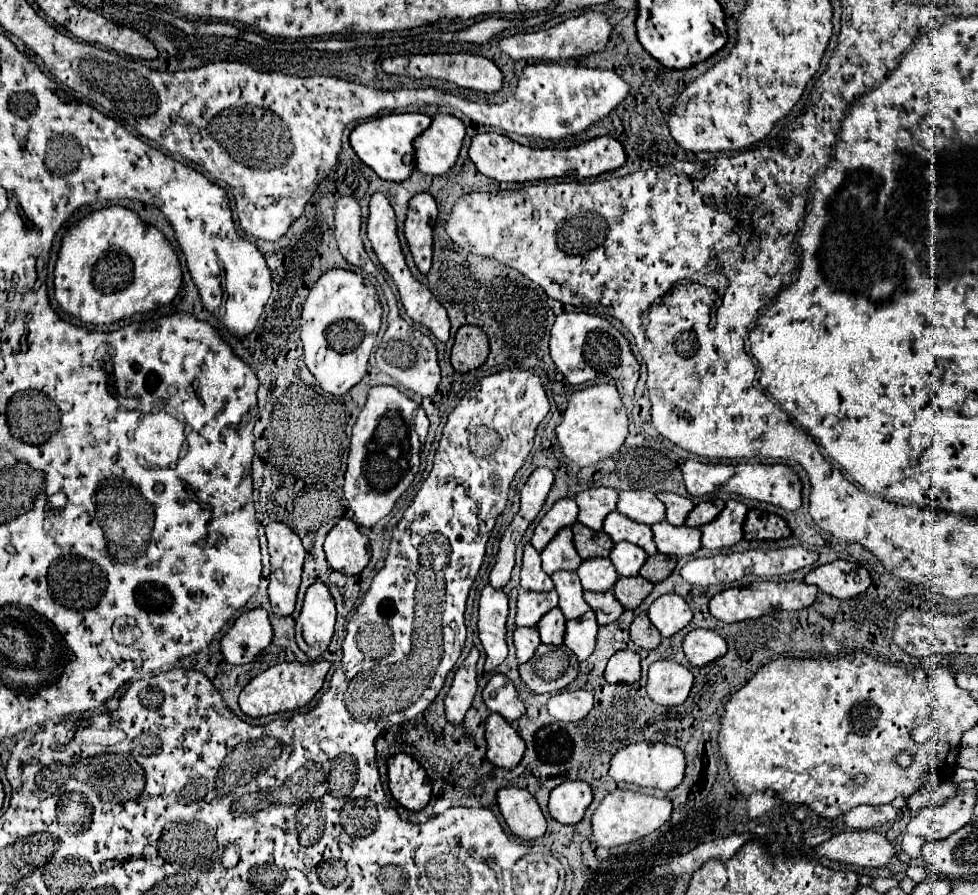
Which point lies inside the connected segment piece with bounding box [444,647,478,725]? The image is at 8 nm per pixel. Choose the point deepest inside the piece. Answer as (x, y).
(459, 698)

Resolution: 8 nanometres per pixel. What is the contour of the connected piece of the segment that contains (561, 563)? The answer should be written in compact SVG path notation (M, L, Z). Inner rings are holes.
M564 527L556 533L556 537L544 547L542 555L542 569L552 575L560 569L578 569L582 559L578 557L574 543L572 543L572 529Z

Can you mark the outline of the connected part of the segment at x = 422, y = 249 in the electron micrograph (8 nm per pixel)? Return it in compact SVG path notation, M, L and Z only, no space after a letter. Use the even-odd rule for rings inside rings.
M418 193L410 199L404 235L414 263L422 275L426 275L432 265L432 223L436 223L436 217L438 209L430 193Z

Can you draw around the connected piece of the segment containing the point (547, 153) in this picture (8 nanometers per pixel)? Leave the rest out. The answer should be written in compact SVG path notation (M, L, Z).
M480 133L472 139L468 153L472 163L478 167L482 175L496 181L506 181L506 183L526 183L526 181L564 177L564 175L586 179L586 177L596 177L596 175L614 171L626 163L624 147L620 145L620 141L612 137L596 137L592 141L586 141L570 149L530 149L530 147L514 143L506 135Z

